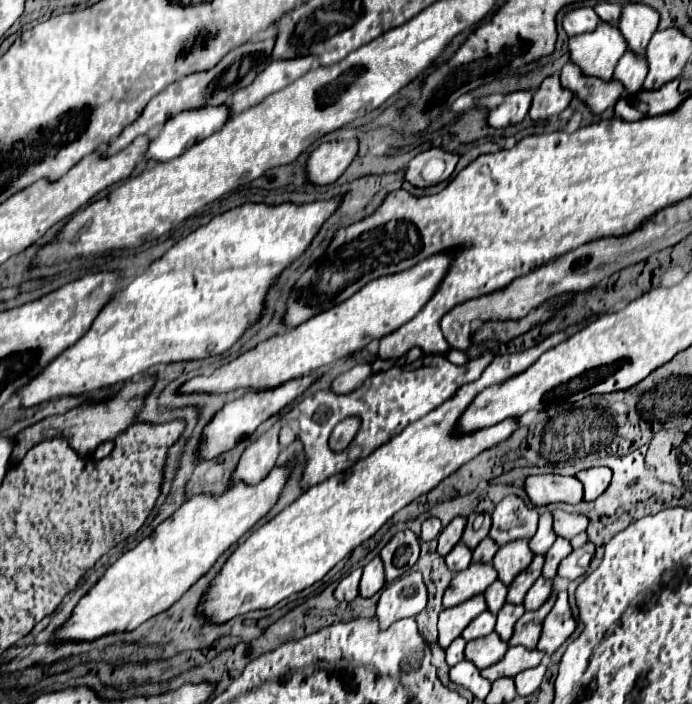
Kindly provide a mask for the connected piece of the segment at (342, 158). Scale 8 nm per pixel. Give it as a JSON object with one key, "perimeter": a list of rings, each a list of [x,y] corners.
{"perimeter":[[[357,138],[335,140],[335,142],[325,142],[325,144],[317,146],[307,162],[309,180],[313,184],[321,184],[321,186],[335,182],[353,162],[357,152],[359,152]]]}

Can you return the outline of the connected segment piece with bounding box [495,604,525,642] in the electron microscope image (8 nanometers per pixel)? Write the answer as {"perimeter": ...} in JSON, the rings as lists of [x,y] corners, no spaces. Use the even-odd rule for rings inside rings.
{"perimeter":[[[505,604],[499,612],[497,612],[497,626],[495,626],[495,632],[501,636],[501,640],[509,640],[511,638],[511,634],[513,634],[513,626],[515,626],[515,622],[523,616],[523,612],[525,612],[525,608],[519,604],[519,606],[515,606],[515,604]]]}

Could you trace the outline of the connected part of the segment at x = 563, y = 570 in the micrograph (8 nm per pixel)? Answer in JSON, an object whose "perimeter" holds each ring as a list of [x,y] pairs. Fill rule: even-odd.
{"perimeter":[[[587,542],[583,548],[573,550],[561,564],[559,564],[559,576],[567,578],[567,580],[575,580],[579,576],[583,576],[589,570],[591,558],[595,554],[595,544]]]}

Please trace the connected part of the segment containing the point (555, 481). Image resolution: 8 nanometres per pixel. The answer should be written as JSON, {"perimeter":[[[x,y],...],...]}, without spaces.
{"perimeter":[[[559,474],[529,476],[525,480],[525,490],[535,506],[551,502],[577,504],[583,500],[583,486],[573,476],[559,476]]]}

